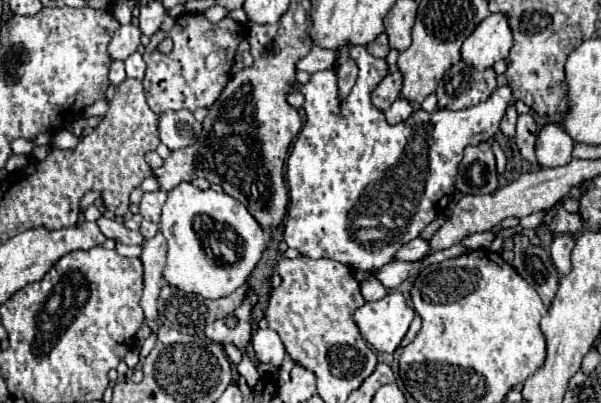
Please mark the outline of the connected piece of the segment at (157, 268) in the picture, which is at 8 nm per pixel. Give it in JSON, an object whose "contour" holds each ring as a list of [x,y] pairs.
{"contour":[[[160,232],[154,238],[146,240],[142,246],[140,260],[144,264],[144,294],[142,294],[140,306],[144,310],[146,320],[158,318],[156,300],[159,298],[162,287],[167,284],[162,275],[166,254],[168,254],[168,244]]]}

